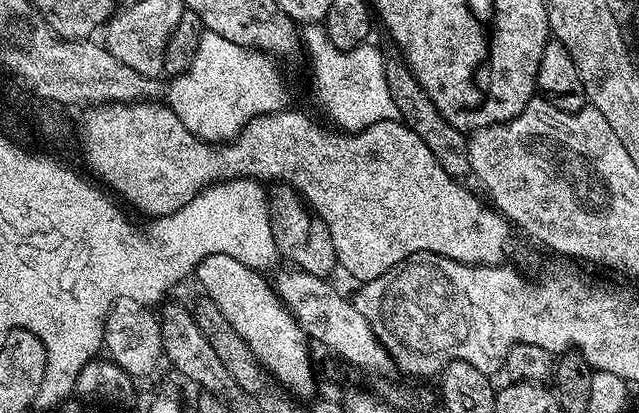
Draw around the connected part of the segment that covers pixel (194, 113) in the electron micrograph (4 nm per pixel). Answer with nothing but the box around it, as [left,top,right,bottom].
[166,31,288,142]

